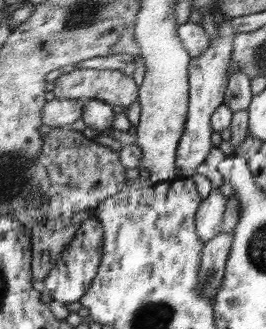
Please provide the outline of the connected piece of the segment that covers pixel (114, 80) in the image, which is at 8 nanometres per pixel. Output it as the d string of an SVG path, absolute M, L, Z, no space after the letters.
M67 69L53 81L56 100L98 99L127 108L136 100L138 86L123 70Z

